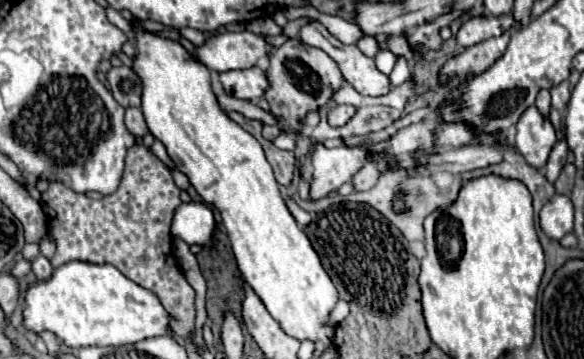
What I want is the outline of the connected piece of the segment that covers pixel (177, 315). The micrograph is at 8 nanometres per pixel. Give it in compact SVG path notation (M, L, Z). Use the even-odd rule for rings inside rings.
M135 144L129 148L127 158L125 158L123 180L117 192L109 196L93 200L93 198L87 198L85 194L73 192L61 182L51 182L49 190L41 194L41 204L49 220L49 234L57 244L55 256L51 258L51 266L59 268L61 264L67 264L71 260L81 260L81 262L91 262L91 264L113 264L127 278L155 292L171 316L171 330L177 332L181 338L187 338L187 334L195 326L195 306L193 306L195 290L189 286L189 282L185 280L183 272L177 266L177 260L171 250L171 232L169 232L175 208L179 208L181 204L179 194L181 190L175 186L171 170L143 144Z

